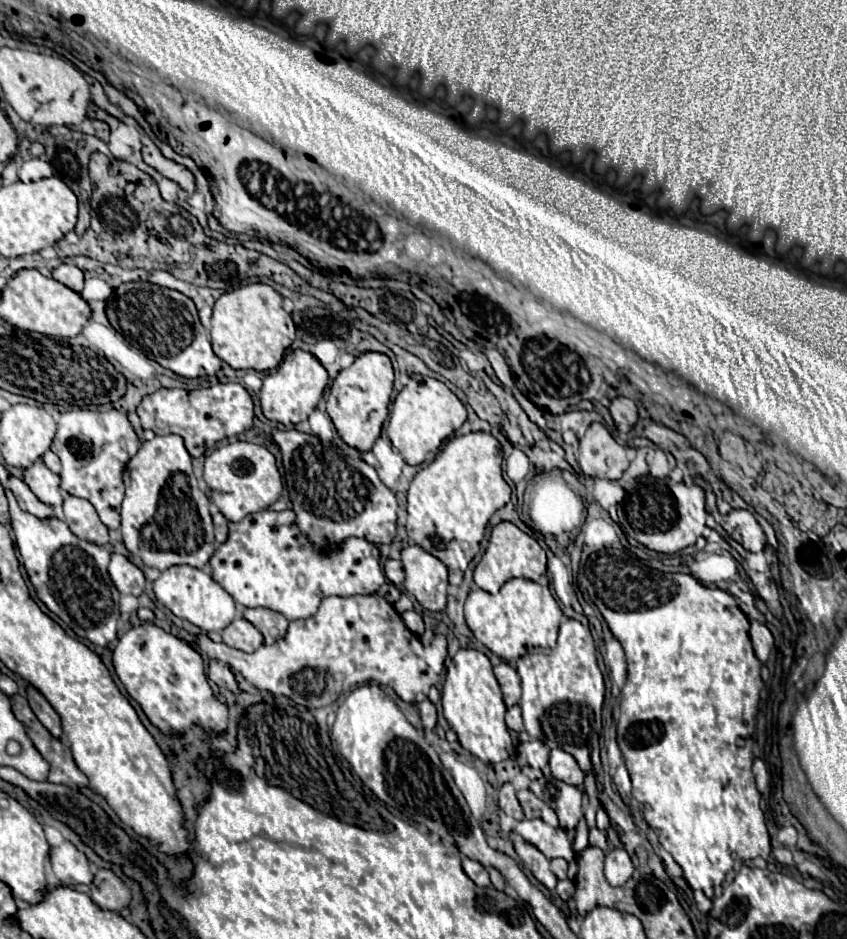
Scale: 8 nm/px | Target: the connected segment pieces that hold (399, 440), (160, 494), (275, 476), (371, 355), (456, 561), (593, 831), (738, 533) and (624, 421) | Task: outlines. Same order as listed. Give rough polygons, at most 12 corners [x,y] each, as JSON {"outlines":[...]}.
{"outlines":[[[414,375],[386,435],[408,465],[438,451],[466,407],[442,381]],[[180,435],[128,461],[121,529],[160,571],[214,553]],[[234,441],[204,463],[228,521],[268,509],[282,491],[274,455]],[[366,351],[330,385],[340,437],[368,451],[388,417],[394,370]],[[492,433],[452,437],[408,489],[406,531],[450,571],[510,501]],[[598,827],[588,829],[590,845],[596,845],[608,851],[606,837],[598,831]],[[730,511],[726,533],[752,553],[766,535],[750,511]],[[628,397],[612,399],[610,413],[620,433],[638,421],[638,407]]]}

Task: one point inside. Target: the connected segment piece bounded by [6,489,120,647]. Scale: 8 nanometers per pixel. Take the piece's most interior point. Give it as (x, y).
(70, 575)

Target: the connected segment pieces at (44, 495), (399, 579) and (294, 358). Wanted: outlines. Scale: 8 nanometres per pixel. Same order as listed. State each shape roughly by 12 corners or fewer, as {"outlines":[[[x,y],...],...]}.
{"outlines":[[[42,459],[26,467],[24,483],[58,513],[60,477]],[[388,559],[384,571],[396,587],[404,583],[402,561]],[[290,351],[264,377],[264,417],[308,419],[328,373],[312,353]]]}

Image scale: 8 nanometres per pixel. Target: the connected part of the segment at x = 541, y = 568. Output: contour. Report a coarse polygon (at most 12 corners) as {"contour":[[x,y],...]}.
{"contour":[[510,521],[490,533],[473,571],[496,593],[512,577],[538,581],[546,553]]}

